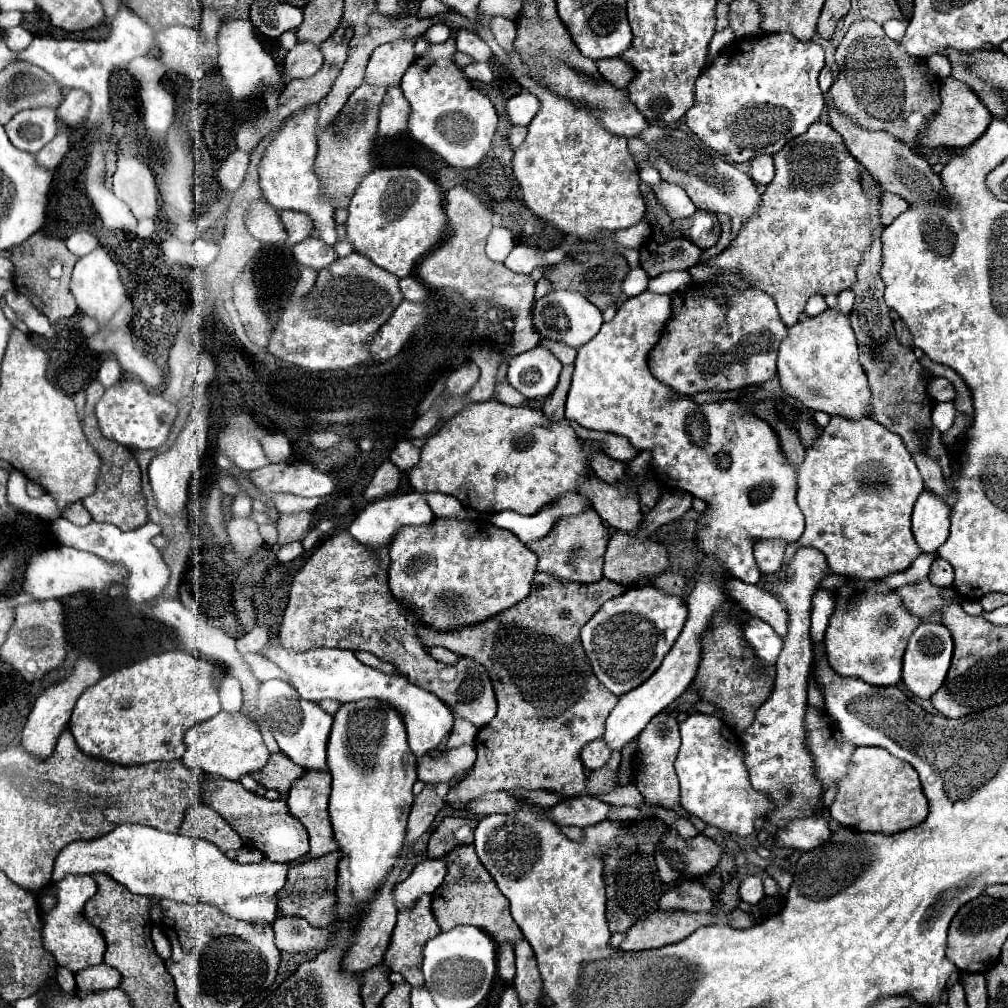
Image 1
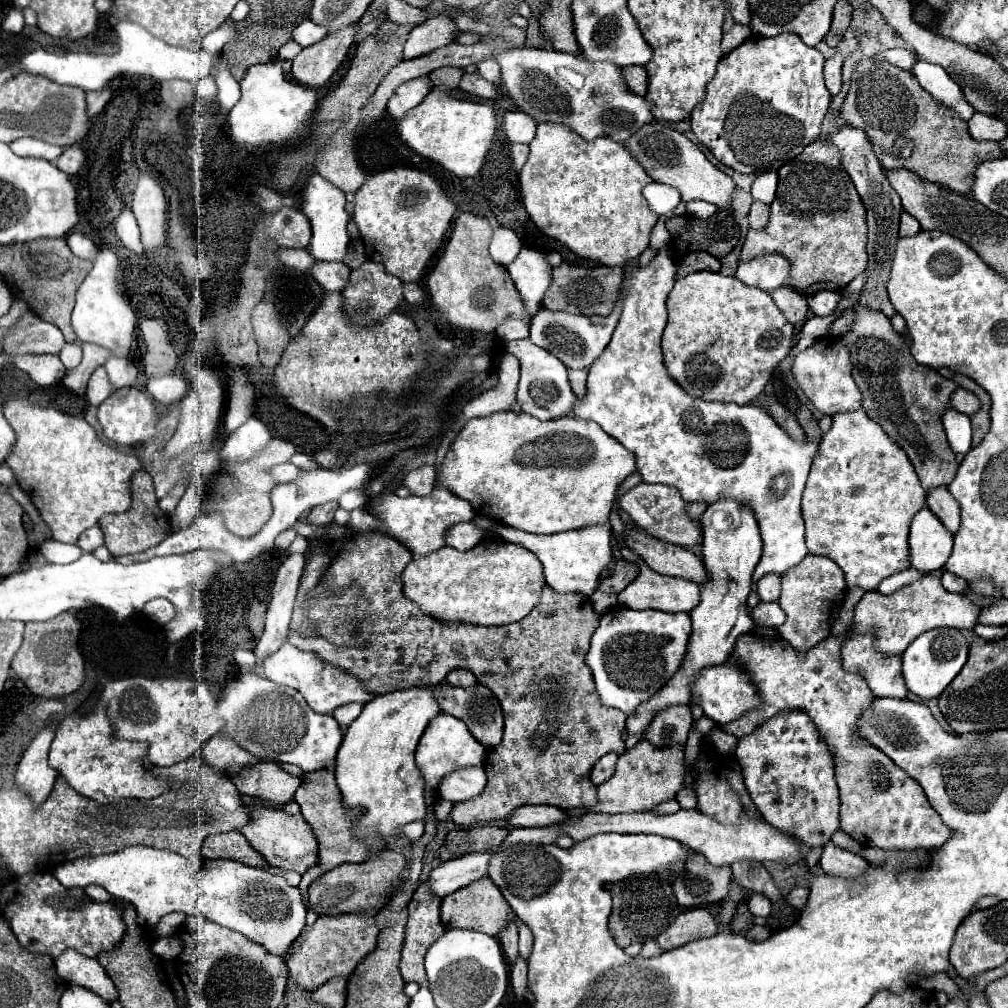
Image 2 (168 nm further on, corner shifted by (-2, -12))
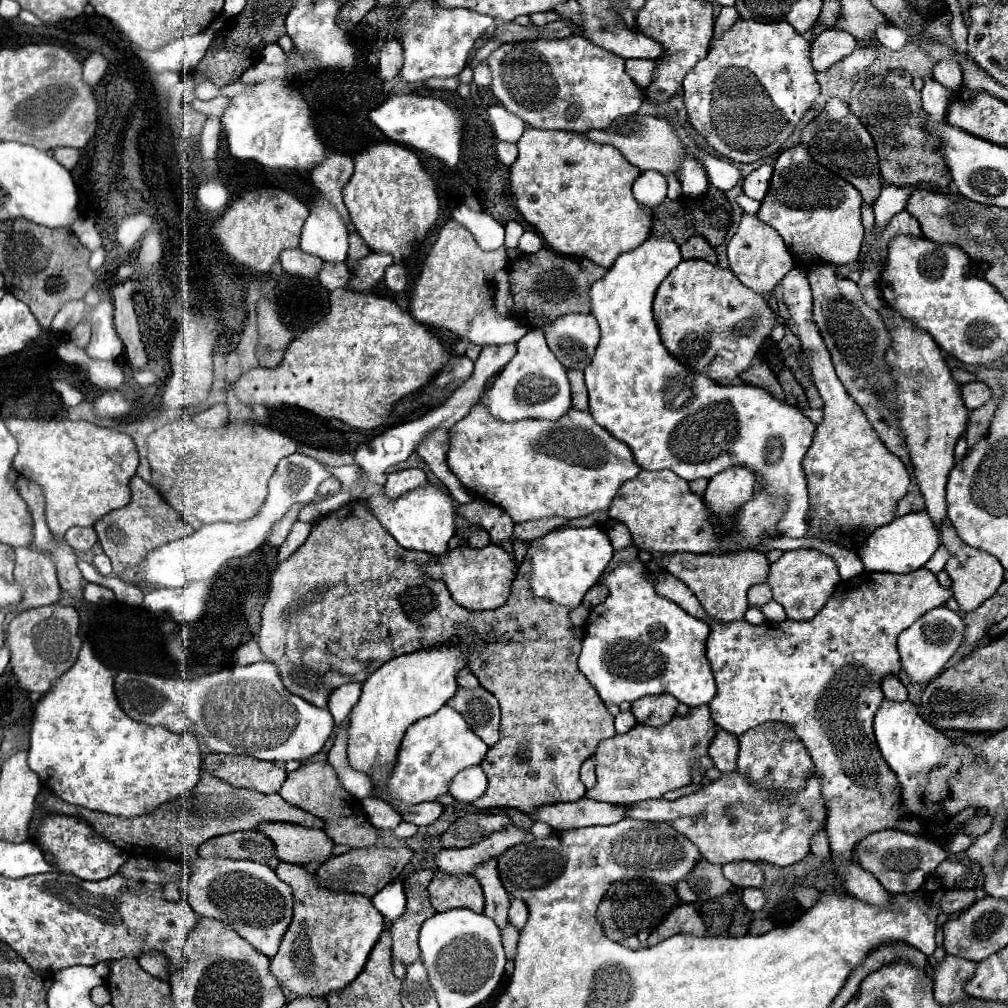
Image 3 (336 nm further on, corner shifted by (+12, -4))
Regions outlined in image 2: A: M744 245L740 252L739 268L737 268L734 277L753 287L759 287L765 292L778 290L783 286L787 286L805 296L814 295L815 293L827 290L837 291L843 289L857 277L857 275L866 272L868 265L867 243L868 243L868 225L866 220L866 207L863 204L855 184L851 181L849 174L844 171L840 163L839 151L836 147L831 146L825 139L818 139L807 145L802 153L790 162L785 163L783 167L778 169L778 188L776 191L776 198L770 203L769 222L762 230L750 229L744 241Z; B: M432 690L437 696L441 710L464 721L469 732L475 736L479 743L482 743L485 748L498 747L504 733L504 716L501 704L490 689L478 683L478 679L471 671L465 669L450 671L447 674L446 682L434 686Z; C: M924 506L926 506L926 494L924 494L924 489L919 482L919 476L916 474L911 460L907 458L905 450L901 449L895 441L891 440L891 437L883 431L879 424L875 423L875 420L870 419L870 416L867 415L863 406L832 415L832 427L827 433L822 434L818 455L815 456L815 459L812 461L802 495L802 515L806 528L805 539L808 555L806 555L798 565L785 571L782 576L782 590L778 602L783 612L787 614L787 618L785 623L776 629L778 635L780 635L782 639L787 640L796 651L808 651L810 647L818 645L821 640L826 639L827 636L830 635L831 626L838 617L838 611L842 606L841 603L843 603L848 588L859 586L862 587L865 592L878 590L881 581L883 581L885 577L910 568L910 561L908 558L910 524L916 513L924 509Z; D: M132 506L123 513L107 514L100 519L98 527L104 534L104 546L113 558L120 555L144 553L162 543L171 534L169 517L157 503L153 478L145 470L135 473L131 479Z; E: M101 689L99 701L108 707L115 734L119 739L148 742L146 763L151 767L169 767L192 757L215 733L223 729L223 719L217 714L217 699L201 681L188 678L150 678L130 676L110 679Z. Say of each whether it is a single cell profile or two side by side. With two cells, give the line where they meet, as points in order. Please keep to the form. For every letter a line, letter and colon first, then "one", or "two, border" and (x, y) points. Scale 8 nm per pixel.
A: two, border (740, 262), (756, 254), (782, 254), (790, 262), (789, 273), (785, 281), (786, 285)
B: two, border (446, 683), (463, 687), (477, 683)
C: two, border (808, 553), (822, 554), (830, 558), (844, 573), (845, 582), (848, 587)
D: one
E: one

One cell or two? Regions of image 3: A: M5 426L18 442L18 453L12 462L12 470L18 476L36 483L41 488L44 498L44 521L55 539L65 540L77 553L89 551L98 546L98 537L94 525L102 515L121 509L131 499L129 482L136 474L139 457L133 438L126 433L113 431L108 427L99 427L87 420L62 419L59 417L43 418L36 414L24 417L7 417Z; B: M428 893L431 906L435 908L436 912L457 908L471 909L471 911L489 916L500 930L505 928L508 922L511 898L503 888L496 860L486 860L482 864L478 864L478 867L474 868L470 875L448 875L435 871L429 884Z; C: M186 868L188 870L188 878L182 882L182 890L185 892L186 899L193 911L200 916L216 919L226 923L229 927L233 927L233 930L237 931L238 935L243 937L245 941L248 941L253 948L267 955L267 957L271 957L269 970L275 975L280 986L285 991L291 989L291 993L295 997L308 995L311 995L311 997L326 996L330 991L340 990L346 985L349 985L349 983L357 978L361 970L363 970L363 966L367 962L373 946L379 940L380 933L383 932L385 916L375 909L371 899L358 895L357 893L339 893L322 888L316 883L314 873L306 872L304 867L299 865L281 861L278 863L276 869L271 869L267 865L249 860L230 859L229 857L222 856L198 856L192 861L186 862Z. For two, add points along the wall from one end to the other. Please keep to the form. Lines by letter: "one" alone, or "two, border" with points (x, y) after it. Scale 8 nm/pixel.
A: two, border (91, 526), (71, 526), (61, 537)
B: two, border (472, 873), (483, 893), (483, 913)
C: two, border (274, 869), (275, 875), (292, 889), (294, 903), (291, 920), (271, 957)

